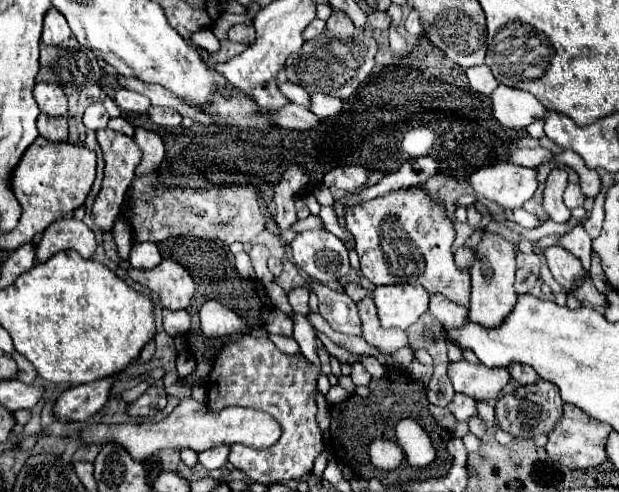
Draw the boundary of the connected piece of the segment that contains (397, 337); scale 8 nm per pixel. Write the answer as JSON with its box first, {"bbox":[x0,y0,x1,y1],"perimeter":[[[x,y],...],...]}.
{"bbox":[358,298,408,354],"perimeter":[[[366,298],[358,304],[358,313],[362,323],[362,336],[370,346],[378,348],[384,354],[394,354],[408,344],[408,336],[404,330],[382,328],[372,298]]]}

